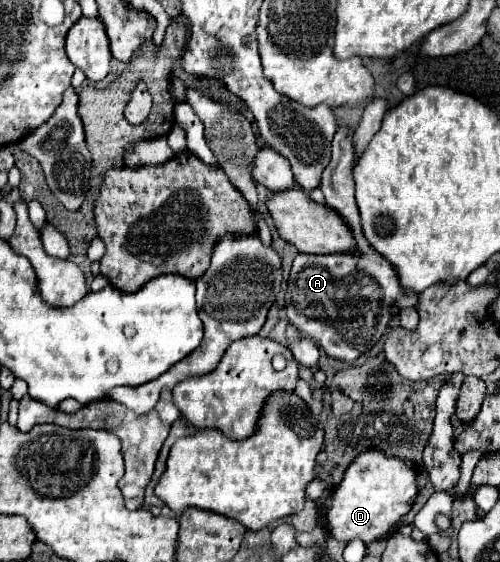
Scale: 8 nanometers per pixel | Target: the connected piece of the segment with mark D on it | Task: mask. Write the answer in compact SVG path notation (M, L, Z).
M381 451L361 453L345 471L341 485L331 495L331 507L327 511L329 531L337 541L351 541L359 537L363 543L385 539L389 531L399 525L417 497L417 471L399 457L387 457Z

